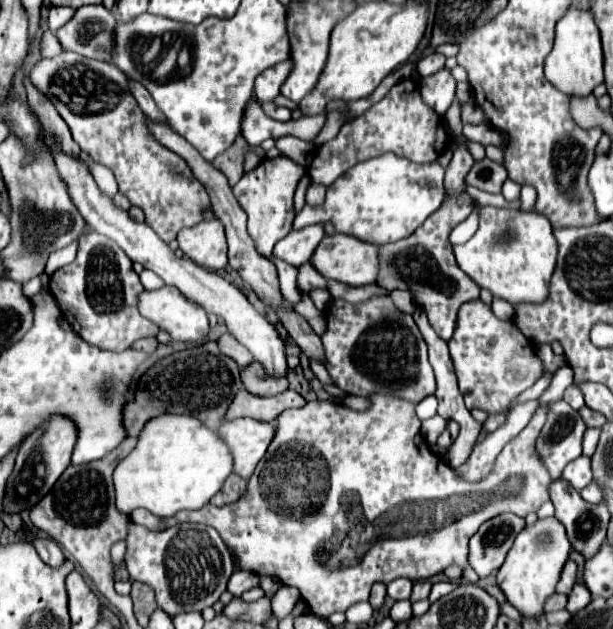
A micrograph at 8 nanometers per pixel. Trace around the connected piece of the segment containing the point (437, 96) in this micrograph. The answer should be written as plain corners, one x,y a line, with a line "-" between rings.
444,67
434,75
428,75
422,79
420,85
420,93
424,97
424,101
434,107
434,111
438,115
444,115
446,109
452,105
454,101
454,93
456,93
456,79
452,77
452,73

